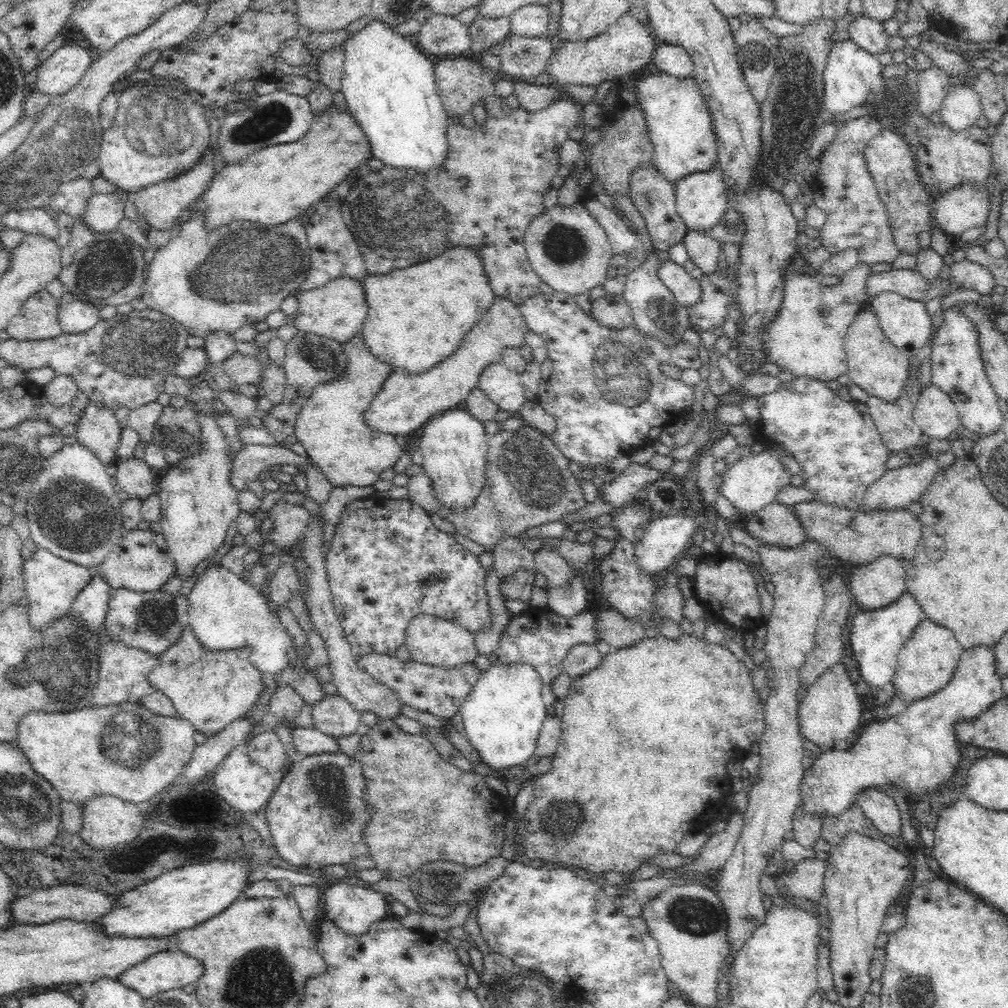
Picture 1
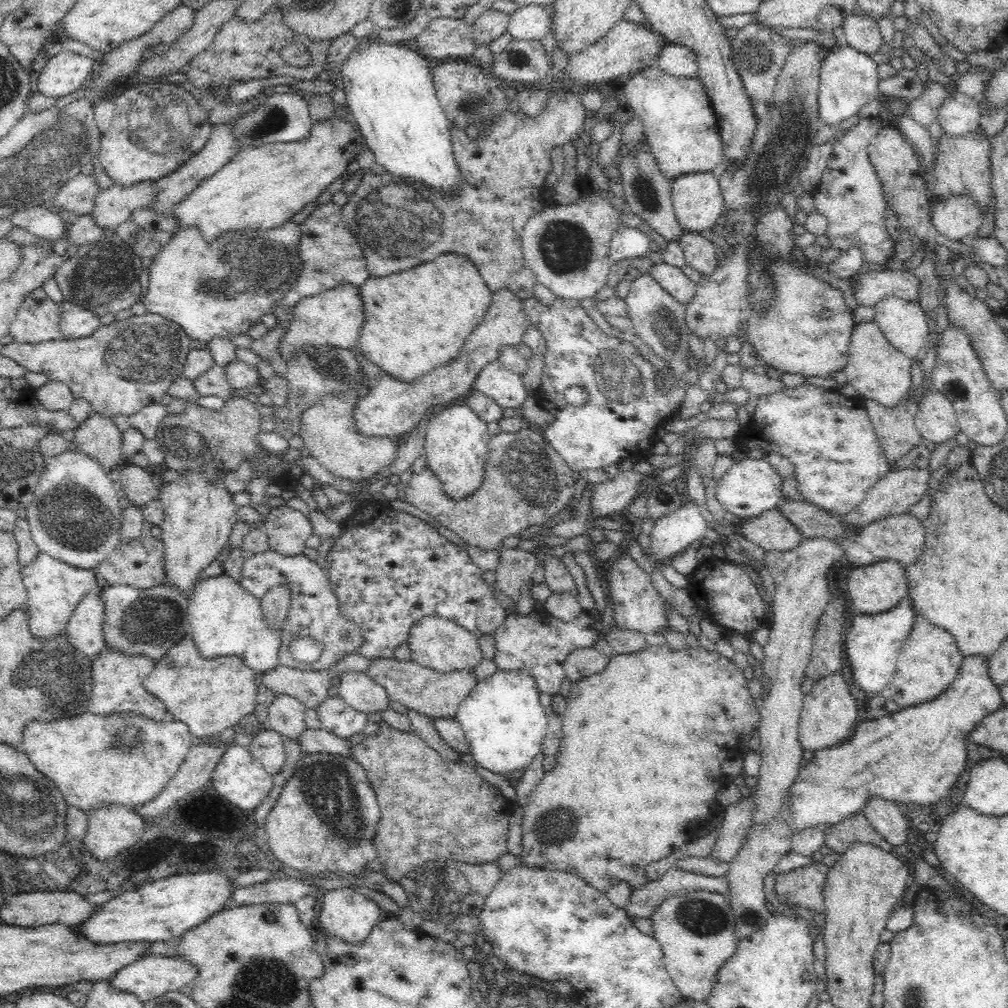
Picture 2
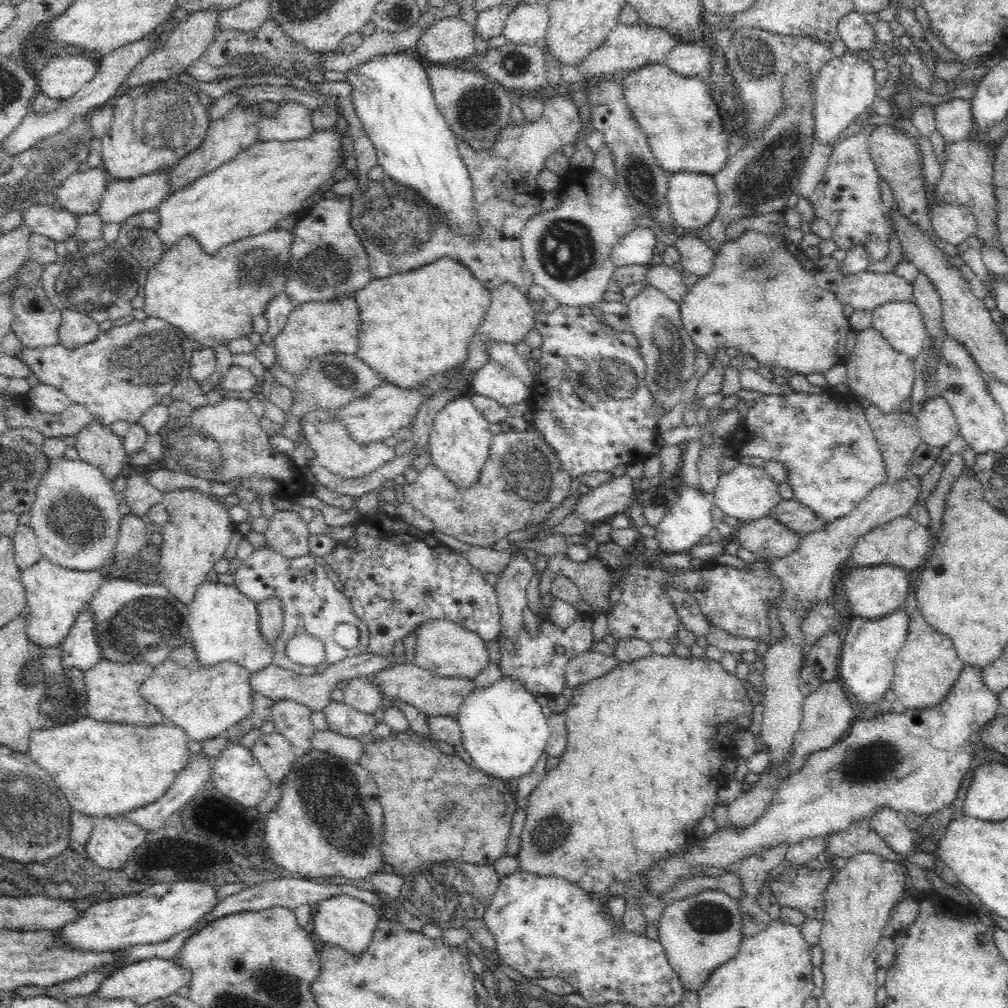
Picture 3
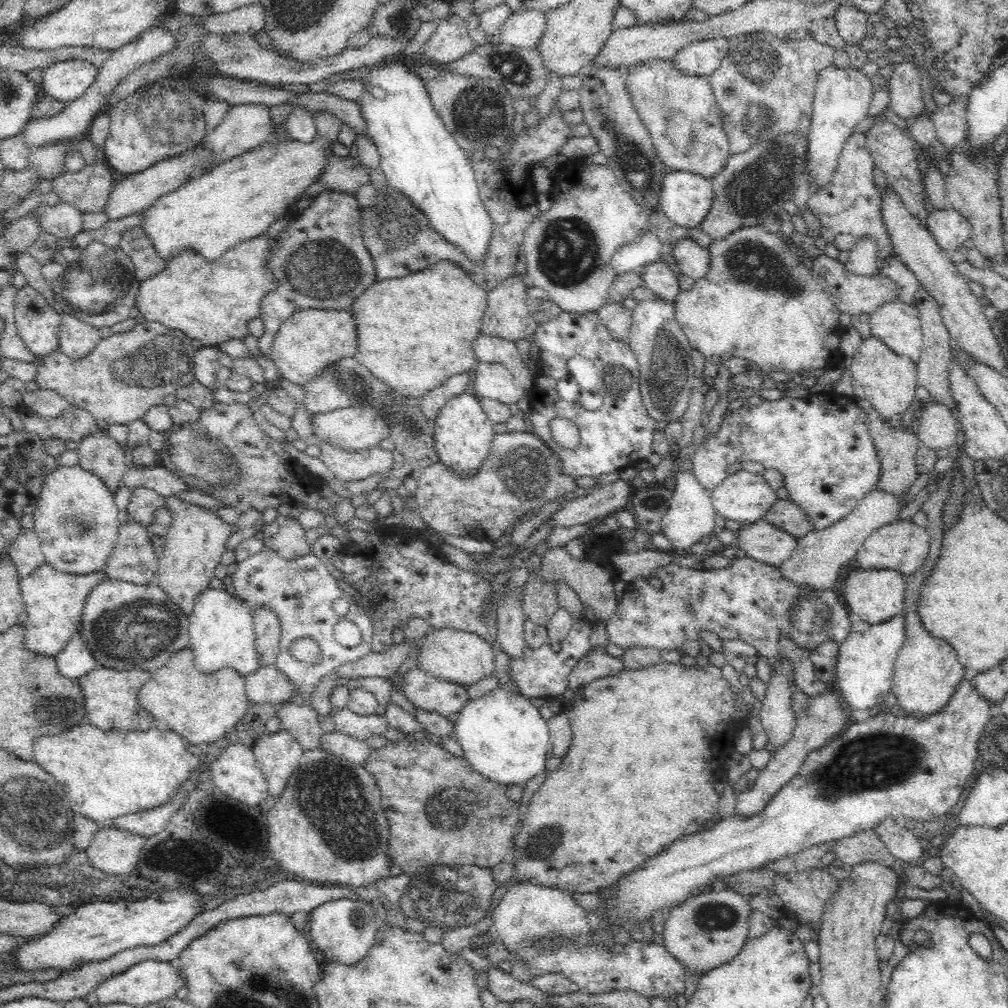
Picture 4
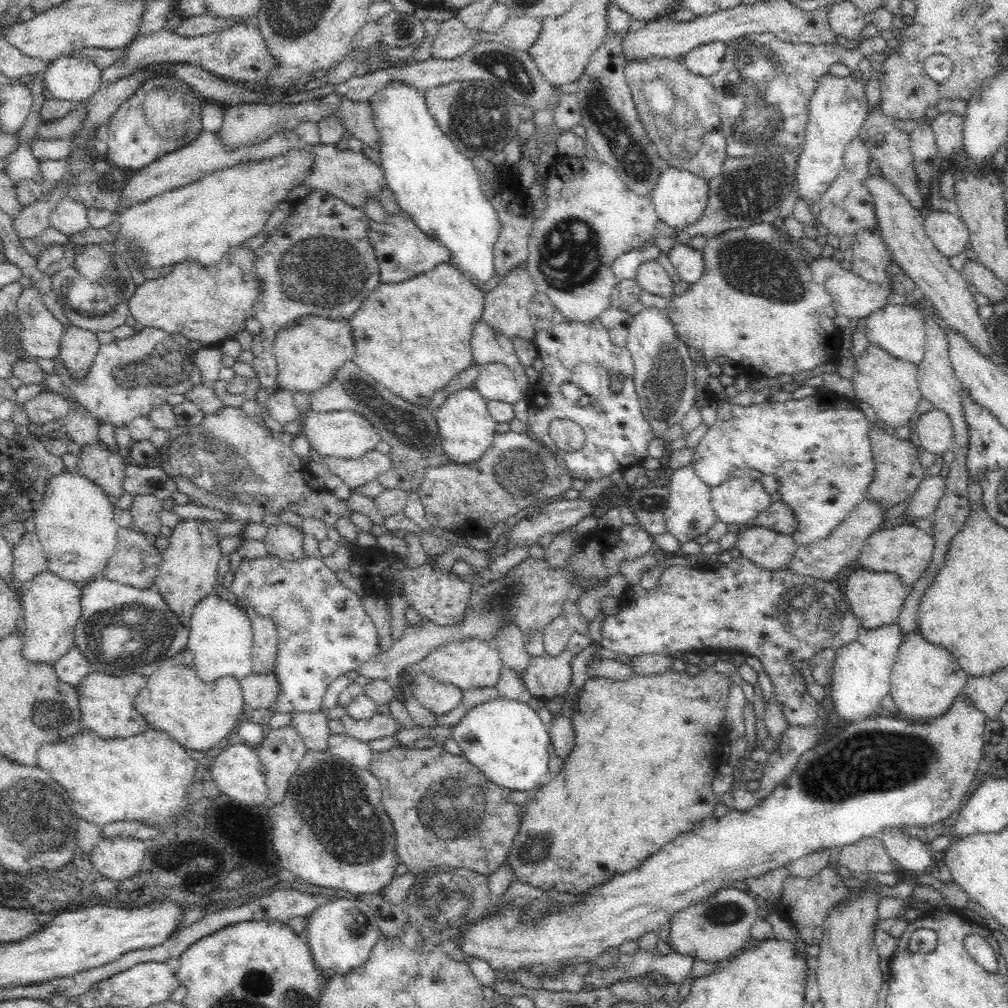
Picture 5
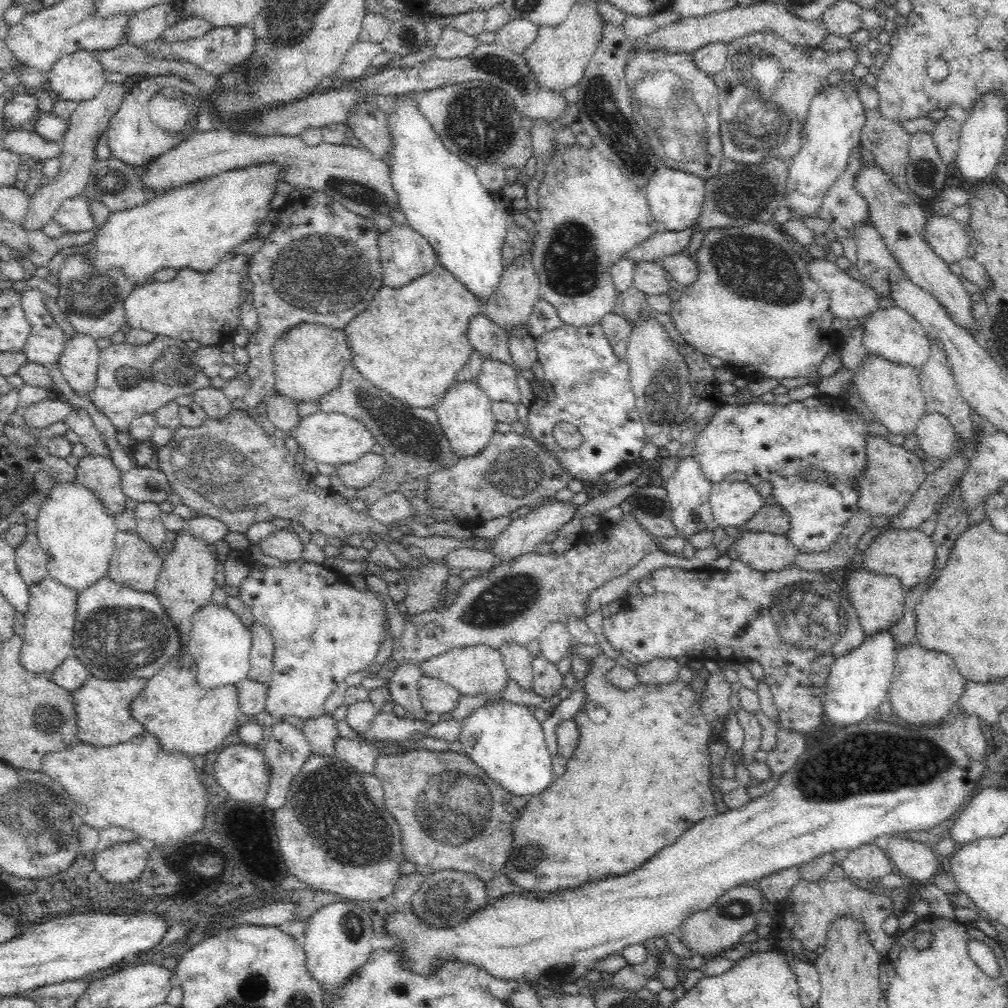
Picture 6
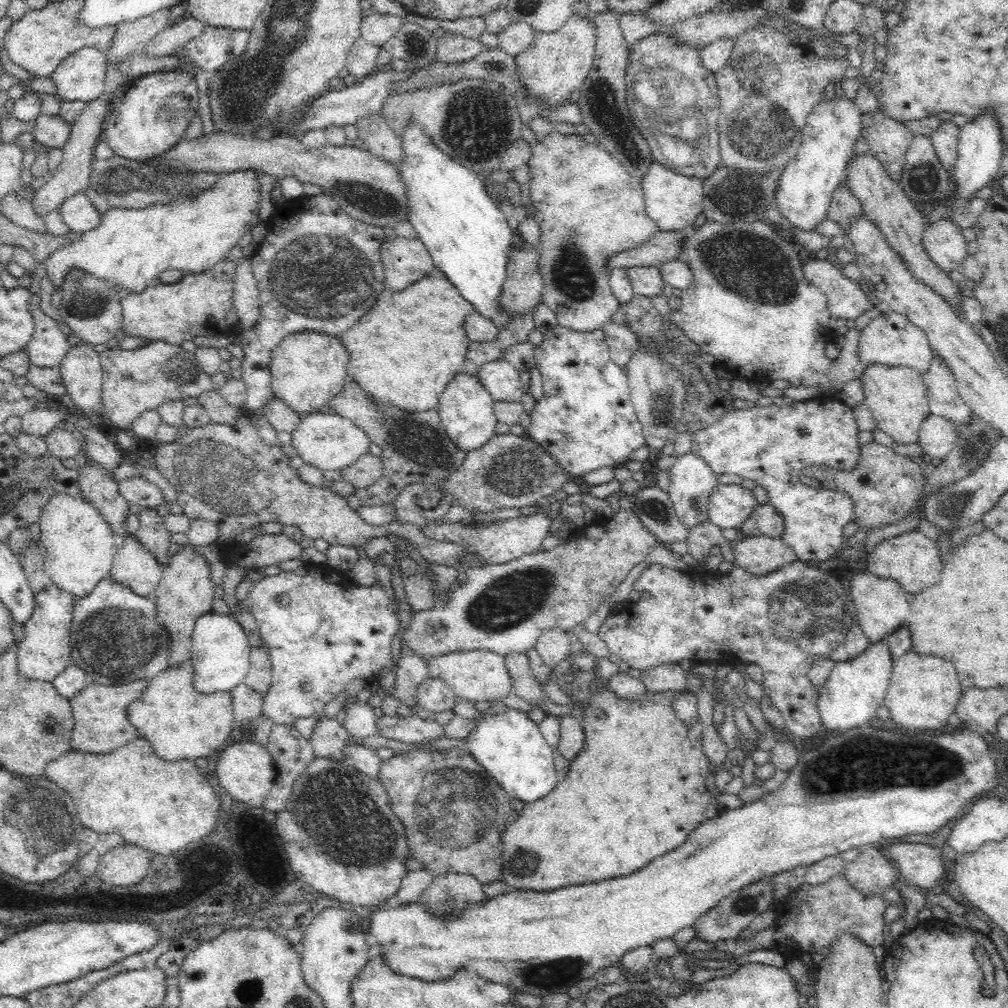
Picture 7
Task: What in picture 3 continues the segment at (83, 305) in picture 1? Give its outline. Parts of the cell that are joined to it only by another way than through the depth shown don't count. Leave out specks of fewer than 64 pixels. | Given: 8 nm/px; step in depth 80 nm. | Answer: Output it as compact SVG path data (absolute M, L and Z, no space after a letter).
M61 308L59 342L66 348L78 348L82 344L94 342L100 334L99 324L87 314L71 308Z

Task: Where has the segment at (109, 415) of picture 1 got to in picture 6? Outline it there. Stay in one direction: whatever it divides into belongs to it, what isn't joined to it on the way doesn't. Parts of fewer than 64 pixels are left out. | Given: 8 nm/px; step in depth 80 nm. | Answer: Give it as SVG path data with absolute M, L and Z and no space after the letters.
M87 454L79 460L76 478L82 486L91 490L104 505L106 514L115 517L126 509L126 495L122 492L122 474L112 462L99 454Z

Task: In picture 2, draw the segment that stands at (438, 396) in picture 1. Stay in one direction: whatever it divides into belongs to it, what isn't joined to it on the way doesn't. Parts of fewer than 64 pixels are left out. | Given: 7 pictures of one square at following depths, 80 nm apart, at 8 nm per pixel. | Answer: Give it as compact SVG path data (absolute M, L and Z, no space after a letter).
M508 289L497 290L491 297L492 302L483 322L468 335L460 354L452 362L438 366L410 382L402 382L386 374L374 382L374 386L359 398L353 410L356 428L362 434L393 439L408 434L430 407L438 406L441 409L467 397L474 390L474 381L484 366L498 359L501 346L515 347L523 342L524 332L531 327L529 316L522 309L523 300Z

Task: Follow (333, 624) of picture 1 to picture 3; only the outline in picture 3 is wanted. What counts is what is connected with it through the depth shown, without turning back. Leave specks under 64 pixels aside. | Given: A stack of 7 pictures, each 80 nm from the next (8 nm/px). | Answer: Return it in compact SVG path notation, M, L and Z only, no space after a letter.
M365 677L350 678L348 685L342 690L344 702L352 708L373 714L377 708L382 708L382 693L378 685L368 683Z

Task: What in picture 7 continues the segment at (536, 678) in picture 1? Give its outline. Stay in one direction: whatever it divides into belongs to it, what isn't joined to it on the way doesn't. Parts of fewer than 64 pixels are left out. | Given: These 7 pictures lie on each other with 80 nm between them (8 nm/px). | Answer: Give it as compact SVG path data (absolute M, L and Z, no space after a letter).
M507 707L495 715L480 715L474 730L466 736L466 750L488 771L488 774L506 791L512 799L532 803L550 794L558 782L556 768L550 747L538 724L528 717L528 712Z

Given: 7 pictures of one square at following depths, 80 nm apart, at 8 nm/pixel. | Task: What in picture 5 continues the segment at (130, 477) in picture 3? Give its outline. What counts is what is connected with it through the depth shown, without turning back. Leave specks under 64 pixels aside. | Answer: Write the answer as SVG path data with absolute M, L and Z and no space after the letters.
M151 494L134 496L133 503L129 508L135 528L142 531L146 536L154 539L161 535L158 512L162 510L162 500L158 500Z

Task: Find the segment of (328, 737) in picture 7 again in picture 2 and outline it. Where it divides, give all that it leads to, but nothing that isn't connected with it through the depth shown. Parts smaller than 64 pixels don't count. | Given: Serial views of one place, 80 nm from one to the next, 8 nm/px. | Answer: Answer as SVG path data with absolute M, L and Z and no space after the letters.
M278 694L263 715L267 725L287 736L290 740L298 741L300 734L306 729L304 711L307 708L299 700L289 694Z

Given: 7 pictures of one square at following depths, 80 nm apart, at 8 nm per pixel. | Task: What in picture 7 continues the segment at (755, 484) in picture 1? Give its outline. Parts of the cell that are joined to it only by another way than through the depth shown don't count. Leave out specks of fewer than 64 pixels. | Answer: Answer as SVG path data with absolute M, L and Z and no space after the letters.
M718 484L709 496L708 520L722 529L739 529L758 505L752 491L740 484Z

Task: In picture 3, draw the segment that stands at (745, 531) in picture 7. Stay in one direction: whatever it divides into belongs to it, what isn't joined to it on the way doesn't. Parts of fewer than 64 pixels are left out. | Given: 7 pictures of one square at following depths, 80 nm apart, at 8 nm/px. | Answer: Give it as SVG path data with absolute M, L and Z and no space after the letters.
M782 499L768 514L768 517L784 524L786 529L804 536L812 532L824 530L828 523L820 521L816 513L807 506L801 504L799 500Z

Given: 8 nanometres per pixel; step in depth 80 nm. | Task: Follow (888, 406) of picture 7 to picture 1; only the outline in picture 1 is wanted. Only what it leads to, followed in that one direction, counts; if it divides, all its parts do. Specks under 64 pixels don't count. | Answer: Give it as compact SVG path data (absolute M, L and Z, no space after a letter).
M862 309L854 319L844 338L848 378L870 396L877 396L884 402L896 402L908 380L908 366L911 358L900 353L886 338L874 313Z

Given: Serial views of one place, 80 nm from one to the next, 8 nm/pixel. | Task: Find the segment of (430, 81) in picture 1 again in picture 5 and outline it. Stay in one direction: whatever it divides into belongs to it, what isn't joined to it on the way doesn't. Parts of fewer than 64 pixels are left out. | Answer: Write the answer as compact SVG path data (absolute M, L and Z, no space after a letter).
M393 81L370 97L368 102L380 137L380 165L384 169L386 184L394 193L401 210L414 219L422 232L439 240L449 250L449 262L460 272L470 276L474 283L476 280L488 282L494 276L494 244L500 234L500 219L492 203L483 194L481 180L472 161L438 127L426 107L424 94L416 91L416 88L402 81Z

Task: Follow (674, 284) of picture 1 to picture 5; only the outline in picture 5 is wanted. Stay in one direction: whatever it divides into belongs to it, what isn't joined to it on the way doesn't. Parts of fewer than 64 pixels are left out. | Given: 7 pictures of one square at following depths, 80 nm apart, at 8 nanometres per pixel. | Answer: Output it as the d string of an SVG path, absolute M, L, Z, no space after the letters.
M656 259L643 262L638 267L635 279L642 290L660 295L672 302L674 282Z

